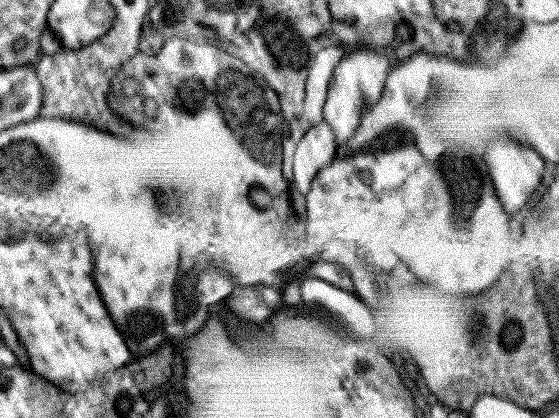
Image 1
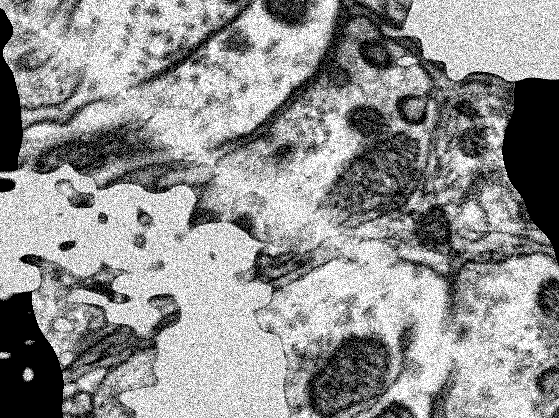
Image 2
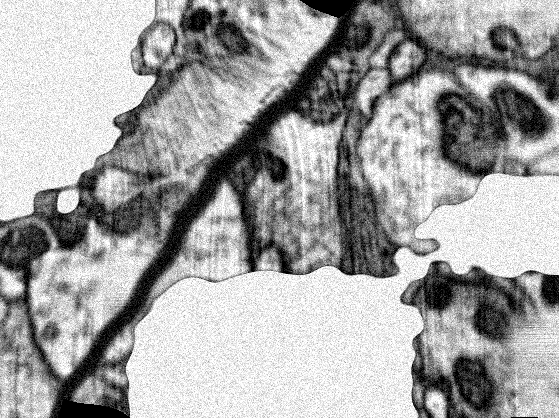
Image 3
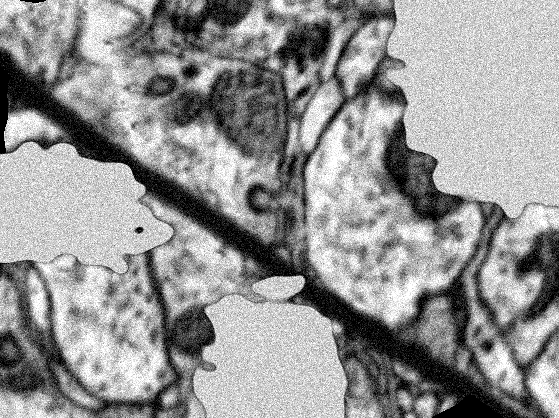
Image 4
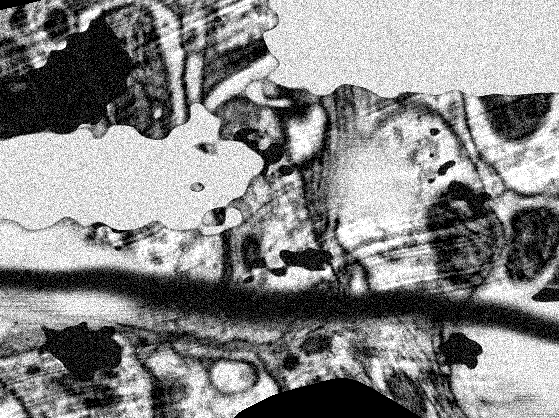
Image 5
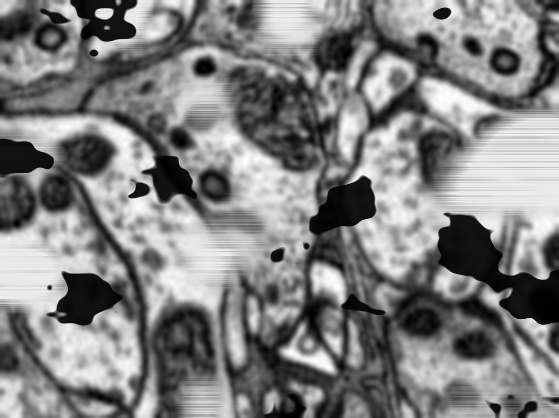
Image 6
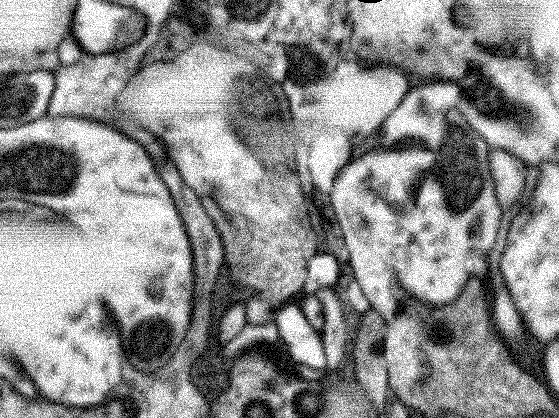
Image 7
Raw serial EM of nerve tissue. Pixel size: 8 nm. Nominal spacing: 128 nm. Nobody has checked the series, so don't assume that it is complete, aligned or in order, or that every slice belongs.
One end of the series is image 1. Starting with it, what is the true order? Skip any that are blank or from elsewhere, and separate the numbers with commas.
1, 7, 4, 2, 6, 5, 3

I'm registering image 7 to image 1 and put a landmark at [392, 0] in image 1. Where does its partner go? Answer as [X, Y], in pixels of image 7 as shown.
[406, 16]

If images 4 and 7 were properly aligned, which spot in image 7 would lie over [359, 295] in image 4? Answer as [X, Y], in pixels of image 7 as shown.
[410, 267]

